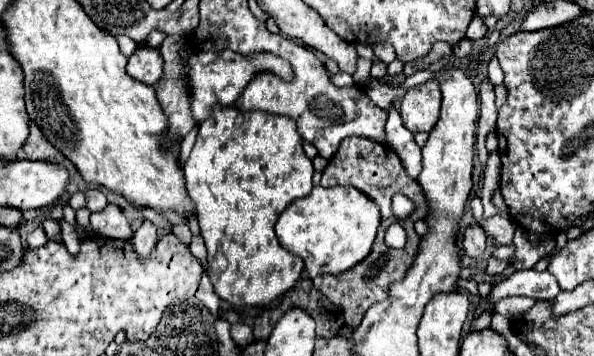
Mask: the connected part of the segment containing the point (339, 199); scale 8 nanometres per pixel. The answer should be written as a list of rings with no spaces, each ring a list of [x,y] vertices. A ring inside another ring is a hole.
[[[314,187],[310,195],[294,199],[282,211],[276,223],[276,235],[284,249],[302,257],[306,273],[314,279],[322,273],[344,273],[360,263],[372,249],[378,225],[380,211],[376,203],[356,187]]]

